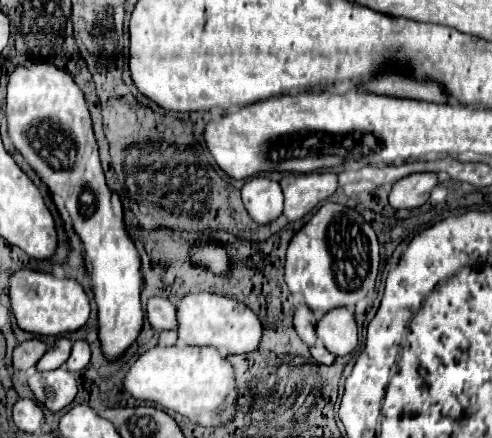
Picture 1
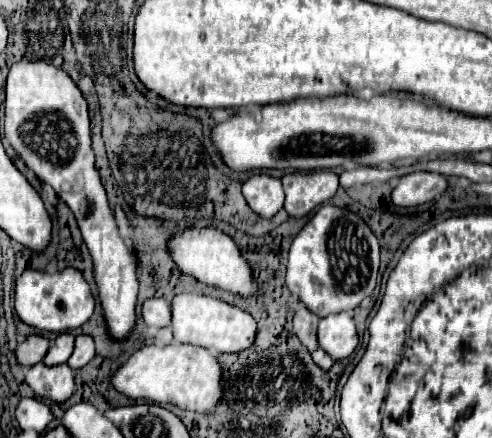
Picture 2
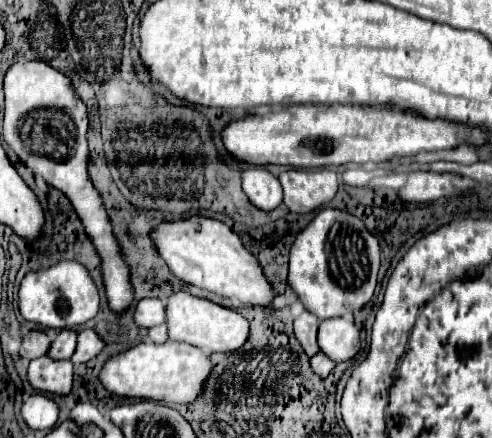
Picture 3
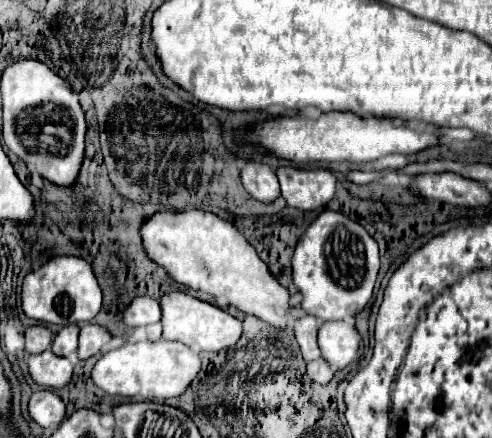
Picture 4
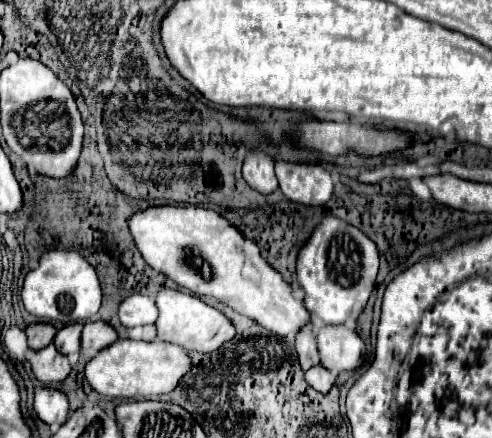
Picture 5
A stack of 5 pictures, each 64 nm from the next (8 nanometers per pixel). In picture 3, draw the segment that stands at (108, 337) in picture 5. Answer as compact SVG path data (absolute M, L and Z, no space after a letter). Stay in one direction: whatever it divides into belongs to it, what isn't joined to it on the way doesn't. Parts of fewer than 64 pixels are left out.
M82 330L78 332L78 346L76 346L76 352L74 356L70 358L74 364L82 364L82 362L88 362L90 358L94 358L102 348L106 346L106 342L100 338L100 334L96 330Z

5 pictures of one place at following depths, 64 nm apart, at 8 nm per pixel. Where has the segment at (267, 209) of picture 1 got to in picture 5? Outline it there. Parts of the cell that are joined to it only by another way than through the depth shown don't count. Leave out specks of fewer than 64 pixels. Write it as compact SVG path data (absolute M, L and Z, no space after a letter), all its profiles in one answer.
M250 148L242 164L244 180L258 192L268 194L278 186L274 174L274 158L262 148Z

